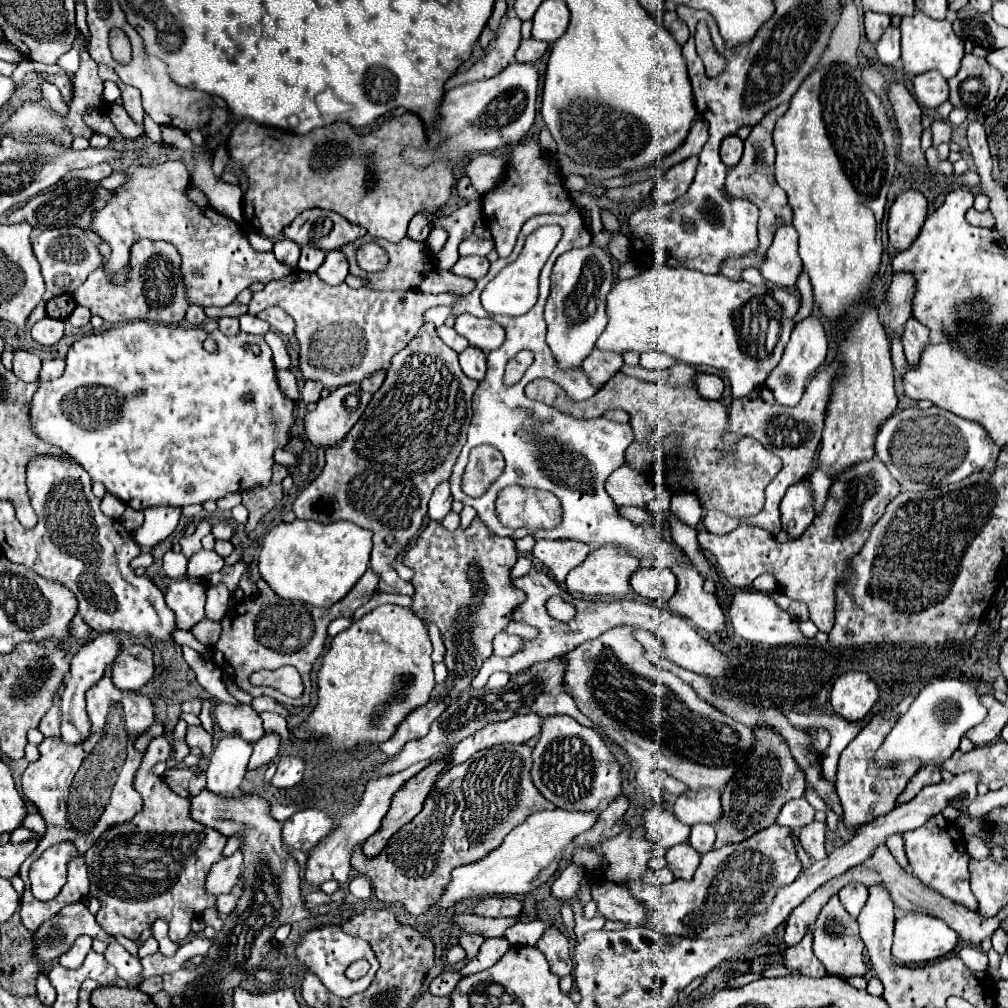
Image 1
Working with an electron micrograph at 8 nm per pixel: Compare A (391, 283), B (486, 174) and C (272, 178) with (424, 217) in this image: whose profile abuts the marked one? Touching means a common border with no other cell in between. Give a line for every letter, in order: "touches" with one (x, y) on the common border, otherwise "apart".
A: touches (414, 238)
B: apart
C: touches (415, 214)

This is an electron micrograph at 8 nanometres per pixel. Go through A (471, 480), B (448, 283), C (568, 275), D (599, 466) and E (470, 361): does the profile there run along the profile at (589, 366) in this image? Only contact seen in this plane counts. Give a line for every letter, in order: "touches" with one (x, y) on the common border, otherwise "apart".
A: apart
B: apart
C: touches (586, 355)
D: touches (589, 377)
E: apart

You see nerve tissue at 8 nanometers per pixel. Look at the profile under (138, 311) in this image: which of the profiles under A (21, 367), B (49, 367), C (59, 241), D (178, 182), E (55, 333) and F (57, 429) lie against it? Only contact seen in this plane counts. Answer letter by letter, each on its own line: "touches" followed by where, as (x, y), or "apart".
A: apart
B: apart
C: touches (93, 270)
D: touches (129, 256)
E: apart
F: touches (149, 321)

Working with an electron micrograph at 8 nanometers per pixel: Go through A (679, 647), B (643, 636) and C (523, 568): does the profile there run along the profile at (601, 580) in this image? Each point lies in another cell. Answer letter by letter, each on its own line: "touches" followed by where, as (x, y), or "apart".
A: touches (569, 592)
B: apart
C: apart

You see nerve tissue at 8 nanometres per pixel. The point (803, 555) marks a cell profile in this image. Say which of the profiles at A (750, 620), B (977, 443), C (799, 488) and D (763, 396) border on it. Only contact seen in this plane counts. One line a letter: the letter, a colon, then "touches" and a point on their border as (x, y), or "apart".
A: touches (742, 589)
B: touches (888, 470)
C: touches (806, 529)
D: touches (739, 525)

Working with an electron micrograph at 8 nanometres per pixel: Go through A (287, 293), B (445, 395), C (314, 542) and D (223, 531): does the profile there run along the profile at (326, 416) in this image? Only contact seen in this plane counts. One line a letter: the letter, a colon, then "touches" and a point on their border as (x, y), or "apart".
A: touches (345, 384)
B: touches (353, 426)
C: apart
D: apart

